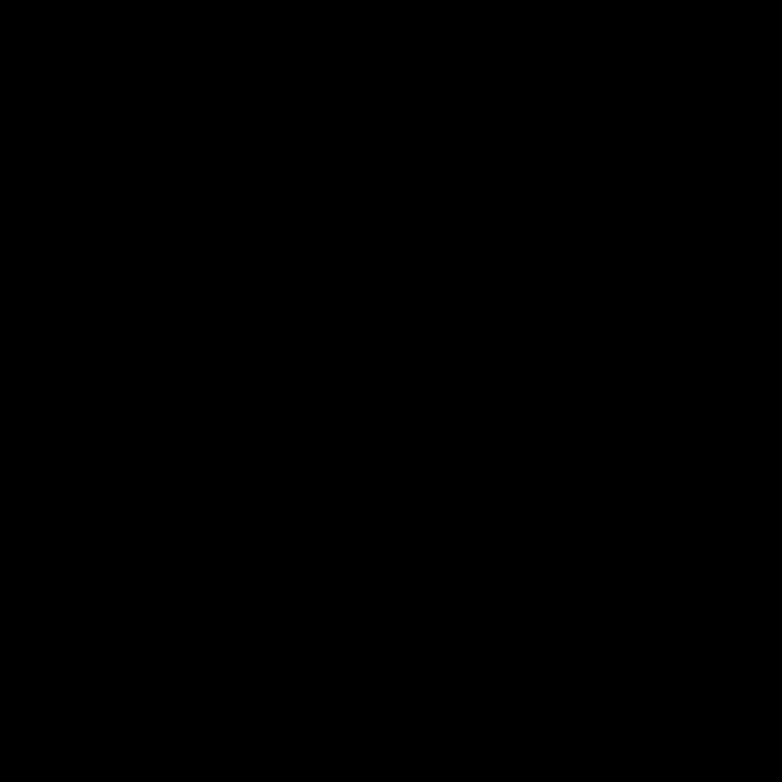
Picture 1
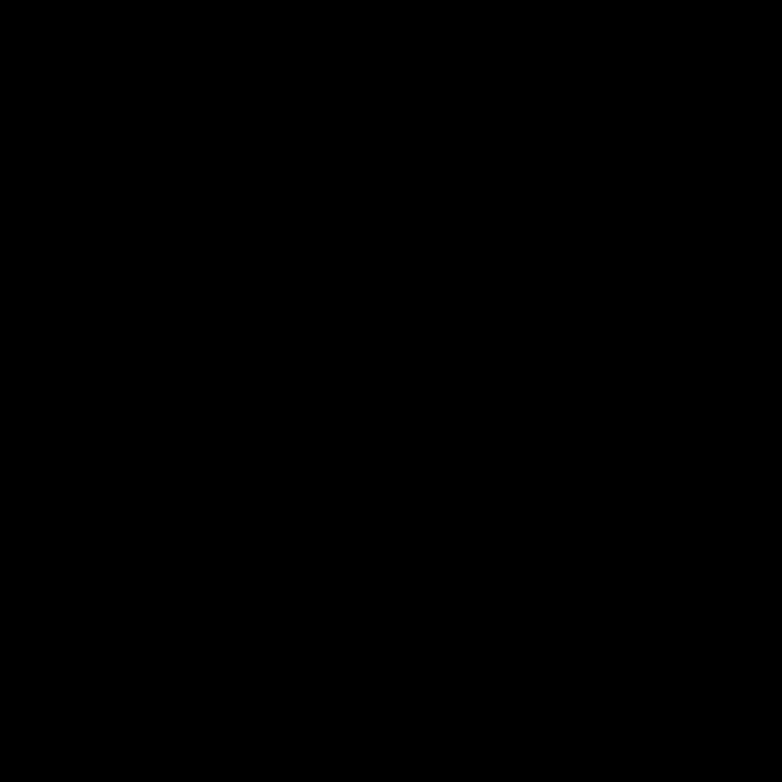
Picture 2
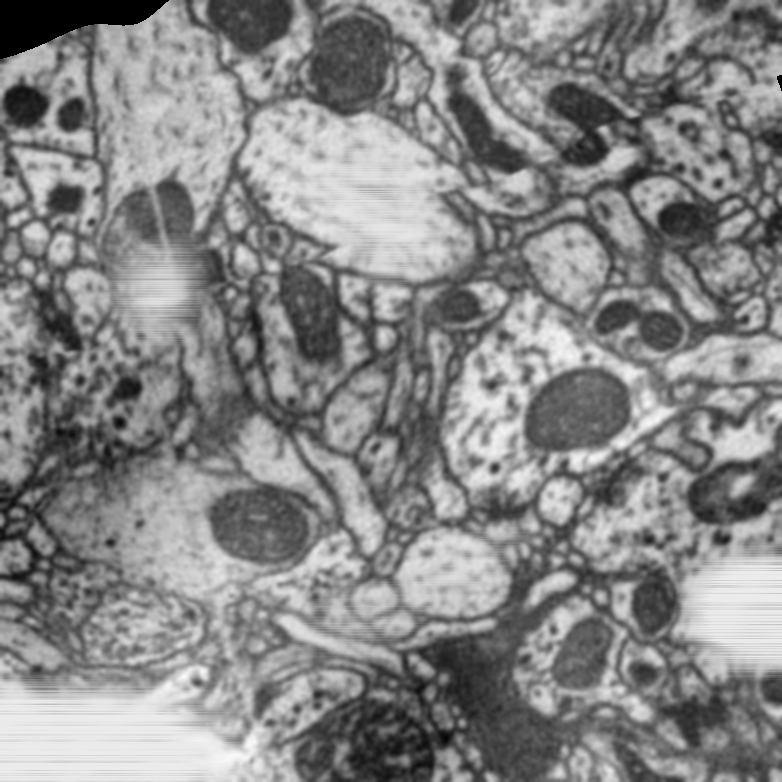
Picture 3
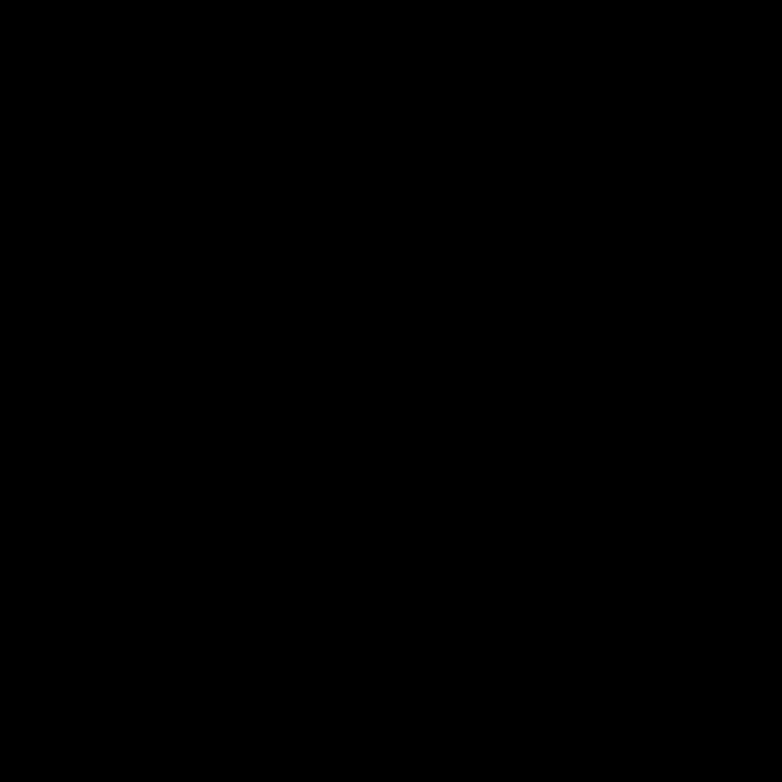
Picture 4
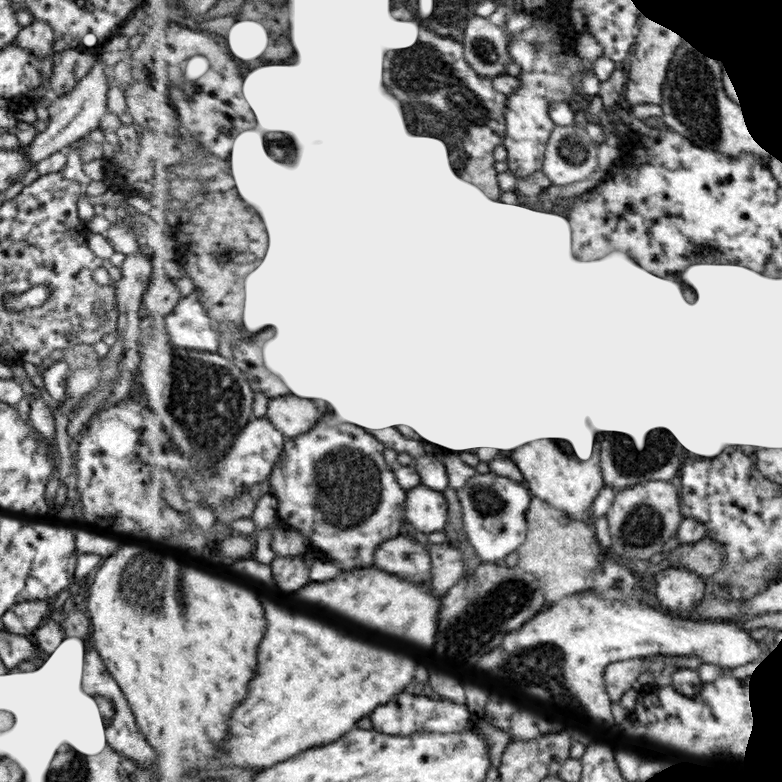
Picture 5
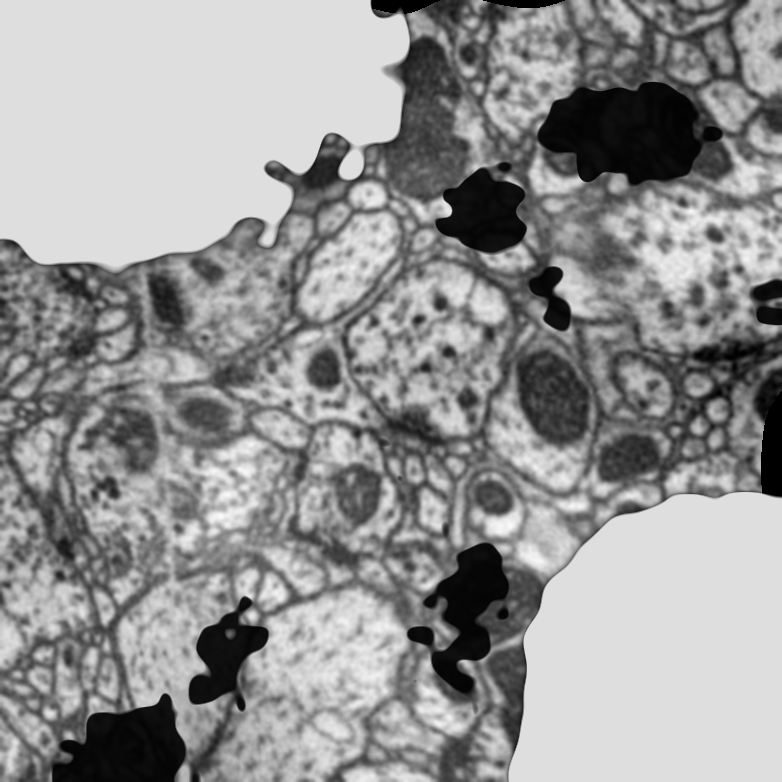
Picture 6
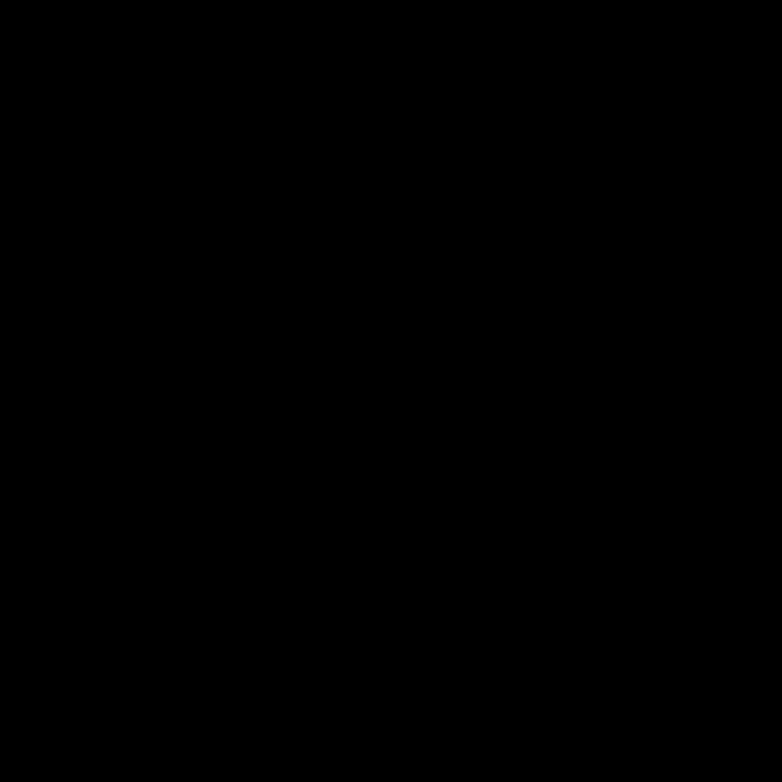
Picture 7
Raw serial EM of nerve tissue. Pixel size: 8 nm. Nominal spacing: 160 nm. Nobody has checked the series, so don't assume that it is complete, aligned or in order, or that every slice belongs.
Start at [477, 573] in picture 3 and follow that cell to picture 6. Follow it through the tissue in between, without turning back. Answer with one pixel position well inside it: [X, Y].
[344, 270]

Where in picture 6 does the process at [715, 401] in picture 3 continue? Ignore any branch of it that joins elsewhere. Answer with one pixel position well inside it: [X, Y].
[432, 345]

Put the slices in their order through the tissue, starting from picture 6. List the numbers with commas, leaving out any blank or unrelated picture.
6, 5, 3

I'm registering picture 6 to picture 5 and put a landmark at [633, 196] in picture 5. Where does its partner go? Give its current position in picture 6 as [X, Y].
[633, 208]

